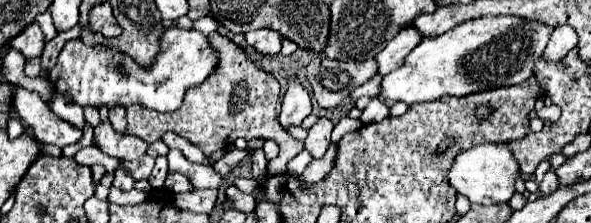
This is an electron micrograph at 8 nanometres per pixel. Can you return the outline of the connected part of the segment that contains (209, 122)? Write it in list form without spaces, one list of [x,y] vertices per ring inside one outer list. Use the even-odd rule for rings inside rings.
[[[212,32],[208,36],[208,42],[218,54],[216,70],[200,86],[194,86],[184,96],[184,102],[176,112],[160,114],[154,110],[146,110],[142,106],[130,106],[126,110],[128,134],[140,136],[146,142],[156,142],[162,138],[164,132],[172,130],[178,136],[190,140],[194,146],[198,146],[206,158],[210,158],[216,150],[228,148],[236,138],[274,140],[280,146],[280,154],[278,158],[268,162],[268,170],[270,174],[284,172],[286,164],[298,152],[304,150],[304,144],[286,134],[278,124],[276,118],[276,104],[280,96],[278,80],[272,74],[258,68],[252,60],[248,60],[244,48],[228,40],[224,34]]]

